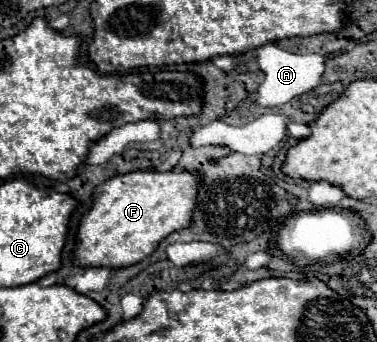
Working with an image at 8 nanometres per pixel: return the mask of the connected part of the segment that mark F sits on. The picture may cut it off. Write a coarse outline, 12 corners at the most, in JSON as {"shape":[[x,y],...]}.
{"shape":[[200,170],[106,180],[74,264],[126,268],[190,226]]}

